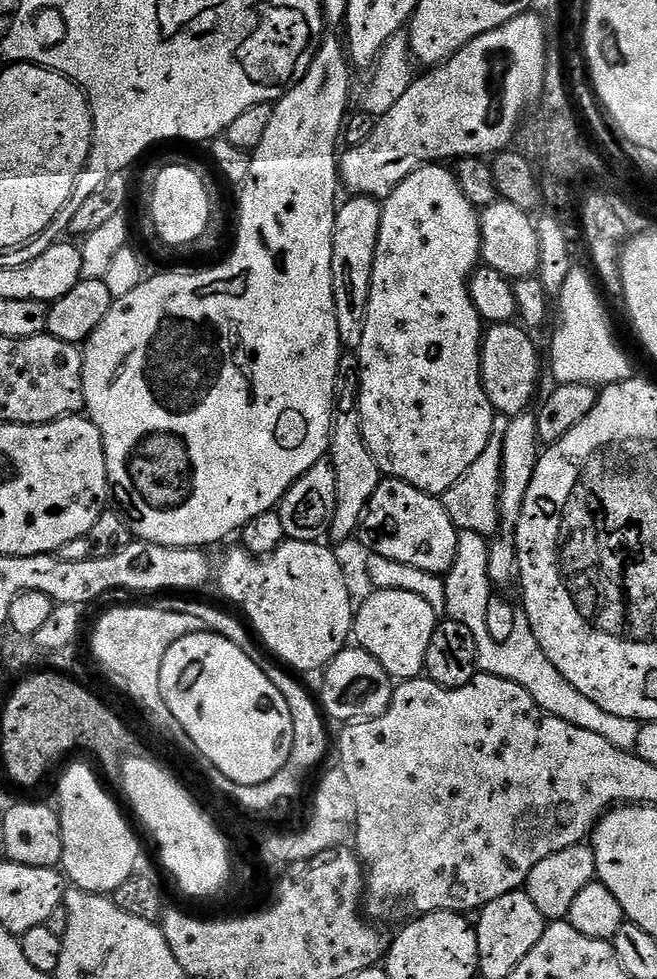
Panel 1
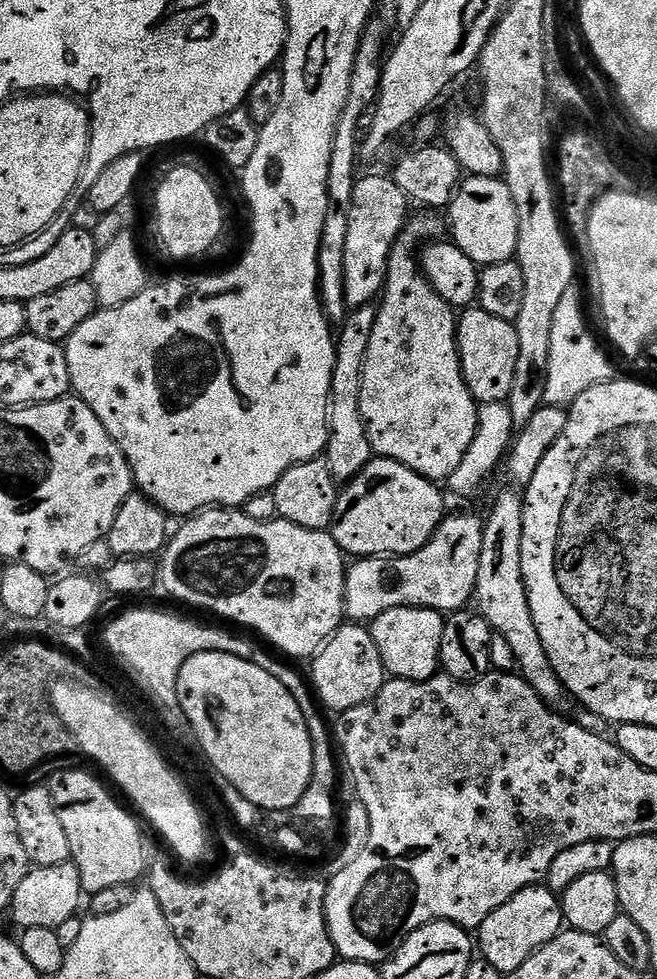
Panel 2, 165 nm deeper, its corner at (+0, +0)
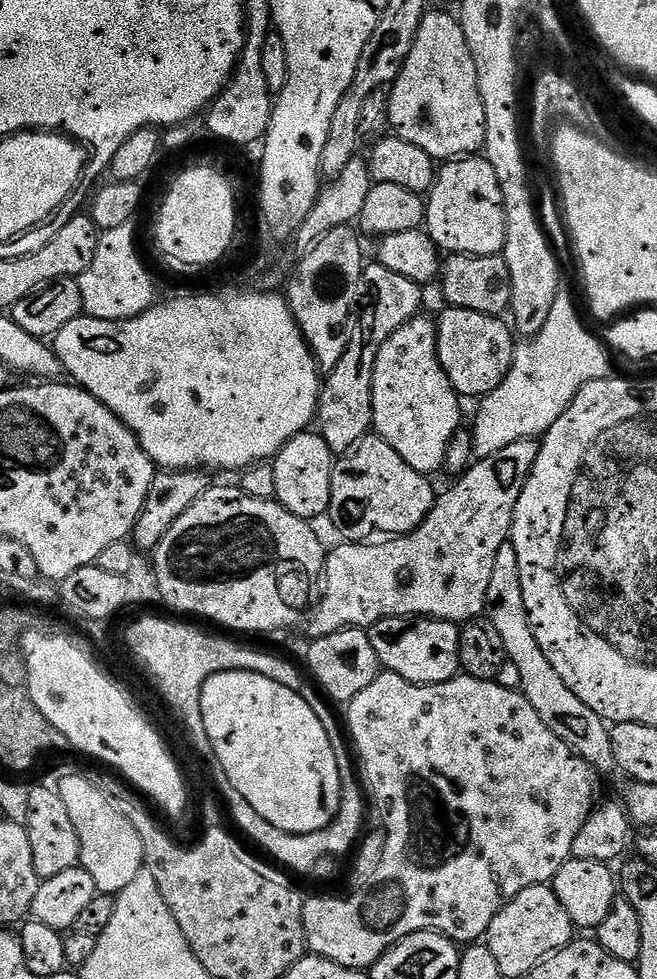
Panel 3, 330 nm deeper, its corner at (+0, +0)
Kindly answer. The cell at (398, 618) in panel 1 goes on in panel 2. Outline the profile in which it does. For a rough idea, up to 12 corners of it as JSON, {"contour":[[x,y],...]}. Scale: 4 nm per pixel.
{"contour":[[391,608],[370,631],[385,673],[428,680],[440,668],[445,617]]}

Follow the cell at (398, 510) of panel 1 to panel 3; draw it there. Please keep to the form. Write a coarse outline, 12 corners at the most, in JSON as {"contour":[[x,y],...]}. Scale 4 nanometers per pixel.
{"contour":[[375,434],[332,466],[328,516],[348,542],[395,538],[437,489]]}

